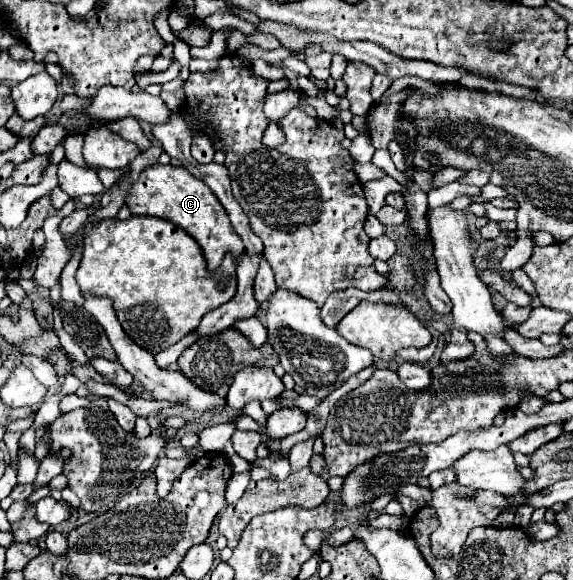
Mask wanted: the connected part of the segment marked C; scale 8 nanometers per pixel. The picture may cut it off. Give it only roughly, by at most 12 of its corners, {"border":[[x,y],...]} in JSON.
{"border":[[155,163],[131,185],[133,215],[185,229],[215,271],[243,241],[213,191]]}

